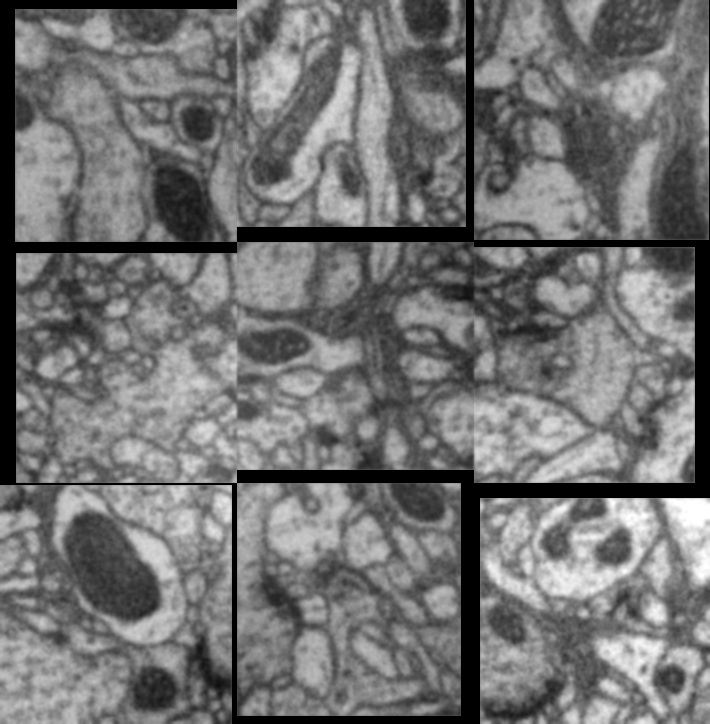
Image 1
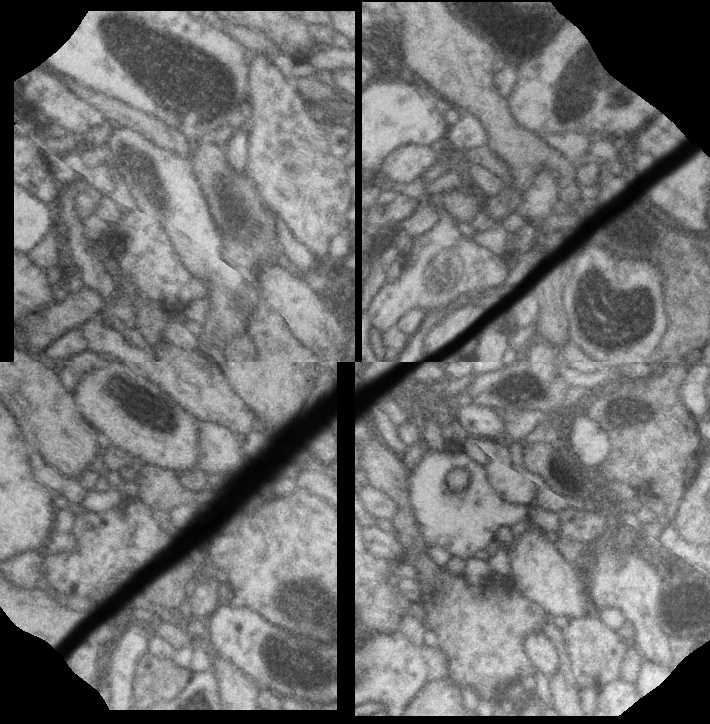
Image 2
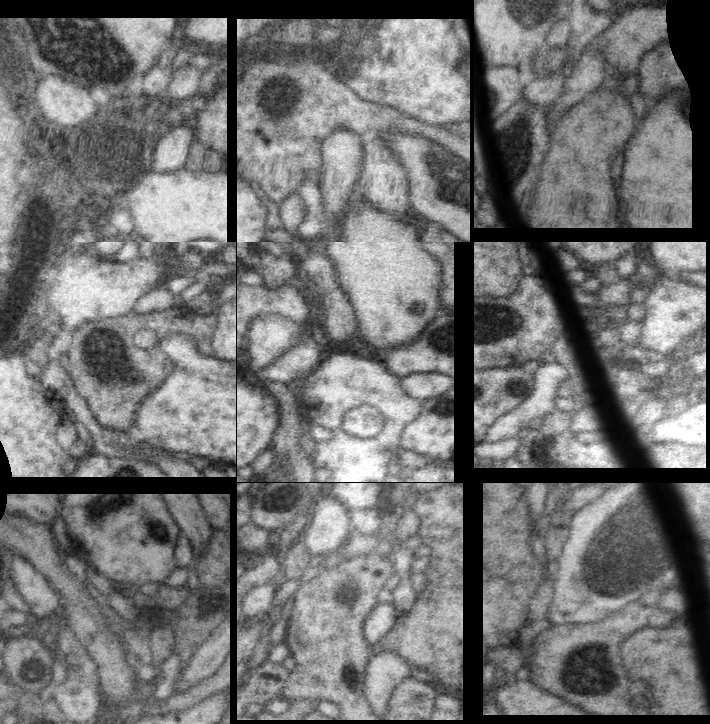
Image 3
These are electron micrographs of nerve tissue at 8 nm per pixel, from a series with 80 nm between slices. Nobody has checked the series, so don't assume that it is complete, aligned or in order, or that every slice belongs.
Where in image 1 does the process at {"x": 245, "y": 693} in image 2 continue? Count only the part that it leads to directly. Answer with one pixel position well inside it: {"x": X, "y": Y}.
{"x": 3, "y": 562}

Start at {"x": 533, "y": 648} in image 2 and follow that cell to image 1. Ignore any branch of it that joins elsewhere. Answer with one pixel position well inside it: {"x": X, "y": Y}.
{"x": 254, "y": 711}

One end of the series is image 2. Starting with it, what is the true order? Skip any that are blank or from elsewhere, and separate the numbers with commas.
2, 1, 3

